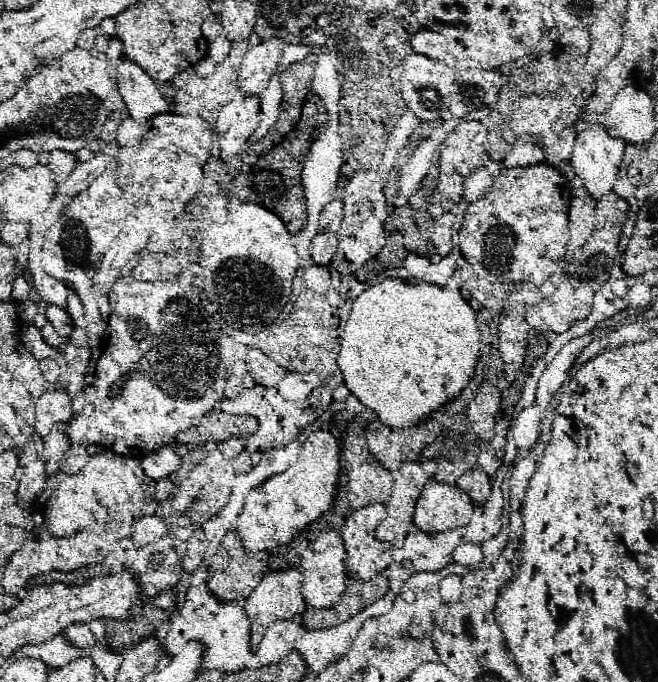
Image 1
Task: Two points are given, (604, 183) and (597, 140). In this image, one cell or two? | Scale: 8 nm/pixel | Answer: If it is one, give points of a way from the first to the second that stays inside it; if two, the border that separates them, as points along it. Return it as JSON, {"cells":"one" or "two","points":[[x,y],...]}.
{"cells":"one","points":[[606,178]]}

